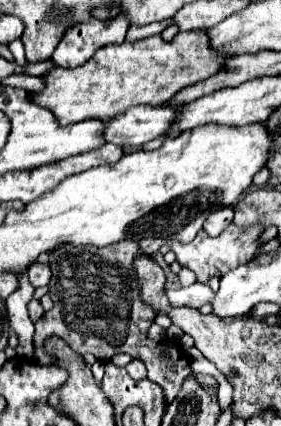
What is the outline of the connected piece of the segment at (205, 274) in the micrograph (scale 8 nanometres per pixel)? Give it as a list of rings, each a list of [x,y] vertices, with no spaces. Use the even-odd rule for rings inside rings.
[[[230,224],[220,236],[216,236],[216,238],[212,238],[212,236],[208,236],[204,230],[202,232],[198,232],[198,236],[194,238],[194,242],[190,242],[190,244],[178,244],[176,240],[168,240],[168,246],[174,250],[174,254],[176,254],[177,261],[182,264],[182,266],[186,266],[186,268],[190,268],[196,276],[198,276],[198,282],[208,282],[208,278],[212,278],[212,276],[222,276],[222,274],[226,274],[228,270],[232,270],[232,268],[236,268],[236,266],[240,266],[240,264],[246,264],[246,262],[250,262],[254,256],[256,256],[256,252],[258,252],[258,242],[256,242],[256,238],[258,238],[258,234],[262,232],[262,228],[248,228],[248,230],[240,230],[240,228],[236,228],[234,224]]]

